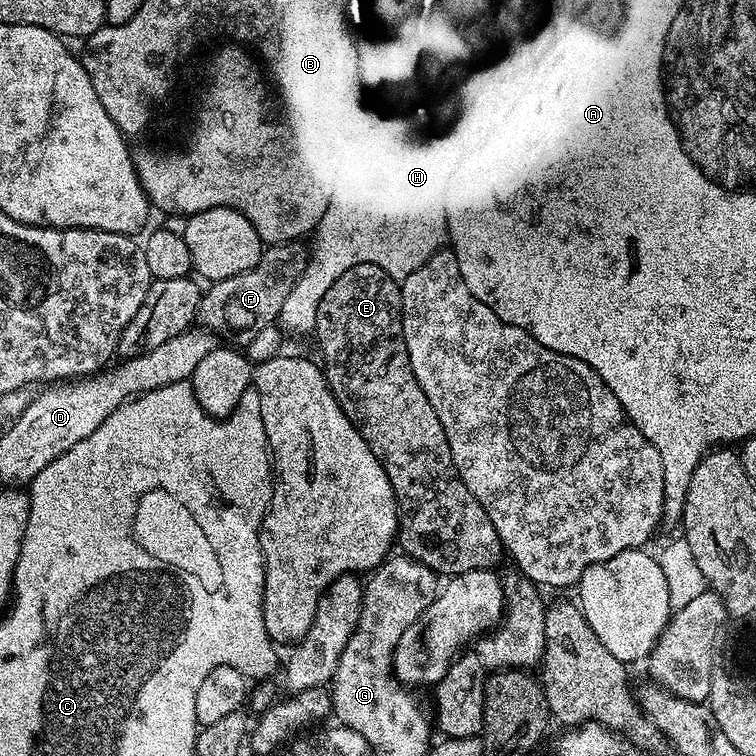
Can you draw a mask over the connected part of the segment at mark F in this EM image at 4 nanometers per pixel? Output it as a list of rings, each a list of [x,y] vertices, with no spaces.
[[[269,247],[250,270],[215,281],[209,287],[212,289],[201,295],[195,323],[220,338],[231,332],[252,334],[261,328],[273,327],[279,321],[282,304],[290,298],[290,292],[302,271],[302,259],[292,248],[295,247]]]

